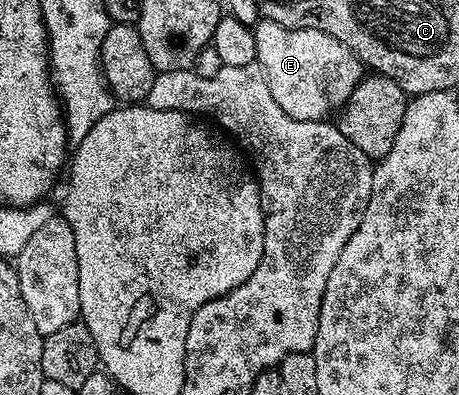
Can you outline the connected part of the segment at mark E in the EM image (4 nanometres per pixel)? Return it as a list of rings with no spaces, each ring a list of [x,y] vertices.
[[[260,20],[257,23],[254,26],[256,62],[264,69],[270,92],[274,96],[274,100],[278,100],[278,108],[282,108],[282,112],[294,116],[294,120],[319,122],[327,119],[328,113],[332,109],[335,111],[337,108],[342,108],[346,104],[346,100],[350,100],[350,92],[354,92],[354,88],[360,83],[361,78],[365,77],[366,66],[361,62],[360,57],[350,48],[346,48],[346,44],[334,40],[334,36],[314,28],[291,30],[282,24],[267,20]]]

